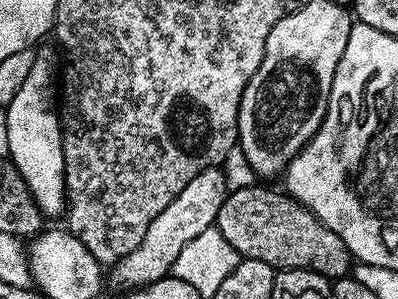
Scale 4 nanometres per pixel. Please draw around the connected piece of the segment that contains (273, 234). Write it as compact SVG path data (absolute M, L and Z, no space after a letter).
M259 185L263 186L243 186L240 190L232 189L215 217L215 225L218 226L221 236L225 236L225 240L229 240L229 244L237 248L239 255L253 260L265 260L265 264L275 267L276 271L312 270L328 280L348 277L353 259L345 246L345 240L341 240L337 232L333 232L313 211L305 208L290 194L286 192L278 194L277 191L267 187L270 185Z

